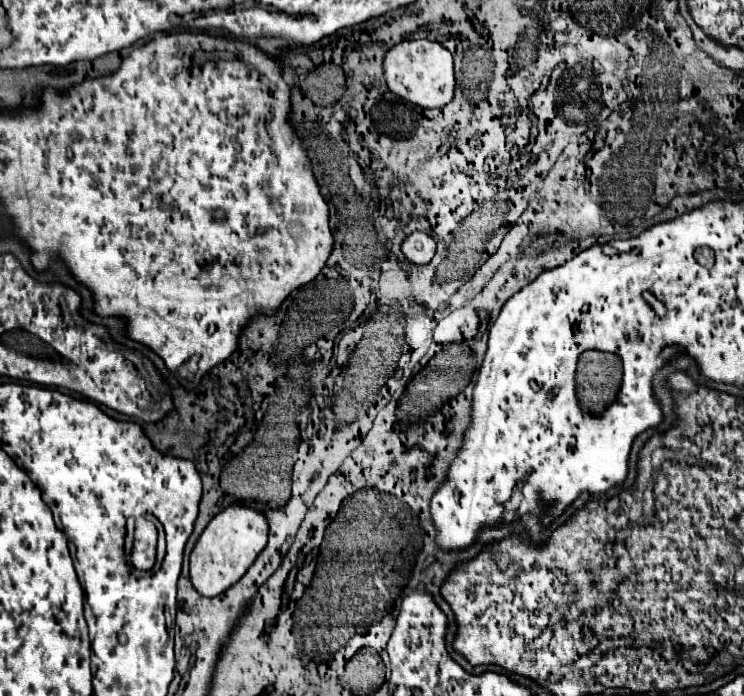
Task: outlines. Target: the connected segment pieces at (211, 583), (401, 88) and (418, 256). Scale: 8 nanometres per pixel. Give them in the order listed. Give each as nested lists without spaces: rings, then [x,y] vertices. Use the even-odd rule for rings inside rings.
[[[230,506],[216,514],[190,554],[190,580],[202,596],[218,596],[236,584],[252,566],[256,556],[266,546],[268,524],[264,514],[248,510],[248,506]]]
[[[428,39],[404,40],[386,50],[384,60],[384,78],[392,94],[404,98],[406,102],[420,108],[440,108],[448,104],[454,96],[454,70],[452,54],[438,42]]]
[[[412,232],[402,240],[400,250],[408,262],[428,264],[436,252],[436,242],[424,232]]]

